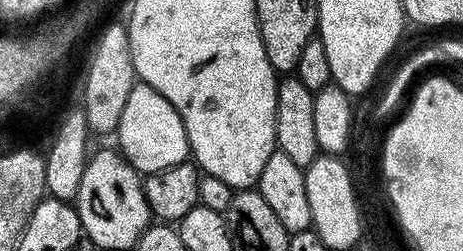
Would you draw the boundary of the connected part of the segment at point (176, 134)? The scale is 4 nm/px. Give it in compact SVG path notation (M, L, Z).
M142 82L136 83L129 94L129 102L125 102L117 139L123 159L140 174L169 170L184 163L189 156L187 131L181 122L181 114L177 114L177 110L162 94Z

